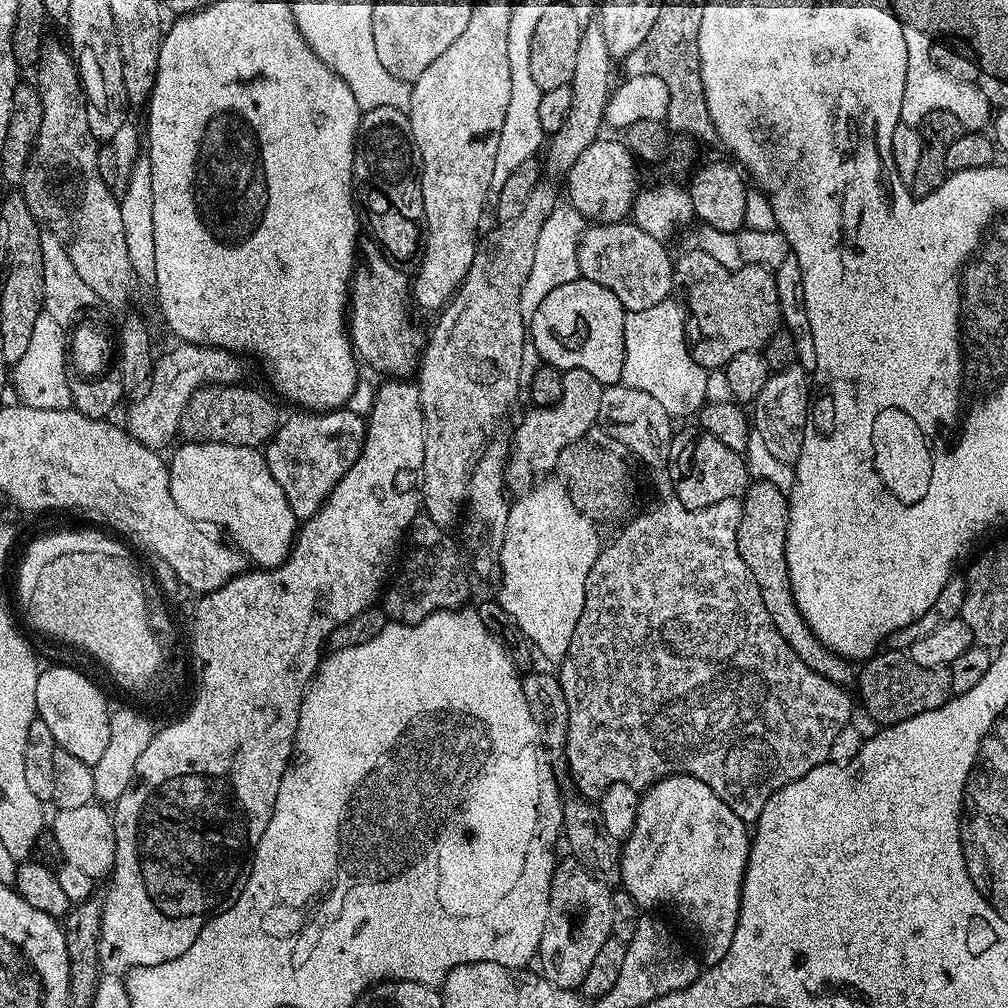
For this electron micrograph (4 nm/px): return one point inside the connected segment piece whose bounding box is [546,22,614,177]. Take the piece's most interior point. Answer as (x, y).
(592, 84)

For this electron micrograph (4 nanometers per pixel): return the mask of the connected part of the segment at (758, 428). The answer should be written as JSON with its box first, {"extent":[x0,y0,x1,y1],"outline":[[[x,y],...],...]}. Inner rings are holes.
{"extent":[754,366,810,465],"outline":[[[793,366],[780,372],[772,372],[766,386],[762,386],[762,394],[754,402],[754,431],[762,434],[762,442],[778,462],[795,465],[800,457],[804,431],[808,425],[810,411],[810,376],[803,368]]]}

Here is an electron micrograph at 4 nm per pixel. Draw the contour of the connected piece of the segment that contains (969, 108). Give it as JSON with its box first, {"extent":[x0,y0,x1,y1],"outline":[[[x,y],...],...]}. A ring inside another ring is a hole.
{"extent":[900,48,994,129],"outline":[[[924,48],[924,56],[916,56],[916,60],[912,60],[912,55],[906,54],[906,86],[902,90],[900,122],[902,124],[920,126],[923,125],[924,120],[934,110],[950,110],[950,114],[954,114],[954,118],[958,118],[958,122],[962,122],[964,129],[983,129],[993,119],[994,107],[992,108],[991,102],[988,101],[987,94],[976,87],[980,86],[975,83],[958,82],[954,78],[950,78],[950,74],[946,74],[946,70],[942,70],[932,61],[932,48]]]}

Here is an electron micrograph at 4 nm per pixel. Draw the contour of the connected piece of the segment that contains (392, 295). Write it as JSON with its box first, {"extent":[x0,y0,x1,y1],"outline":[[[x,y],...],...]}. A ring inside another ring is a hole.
{"extent":[347,247,426,378],"outline":[[[379,247],[363,249],[362,259],[357,263],[350,285],[350,303],[347,311],[348,338],[352,342],[353,353],[364,360],[376,372],[385,372],[388,378],[408,378],[419,369],[420,357],[426,343],[425,333],[412,325],[410,308],[410,276],[403,272]]]}

